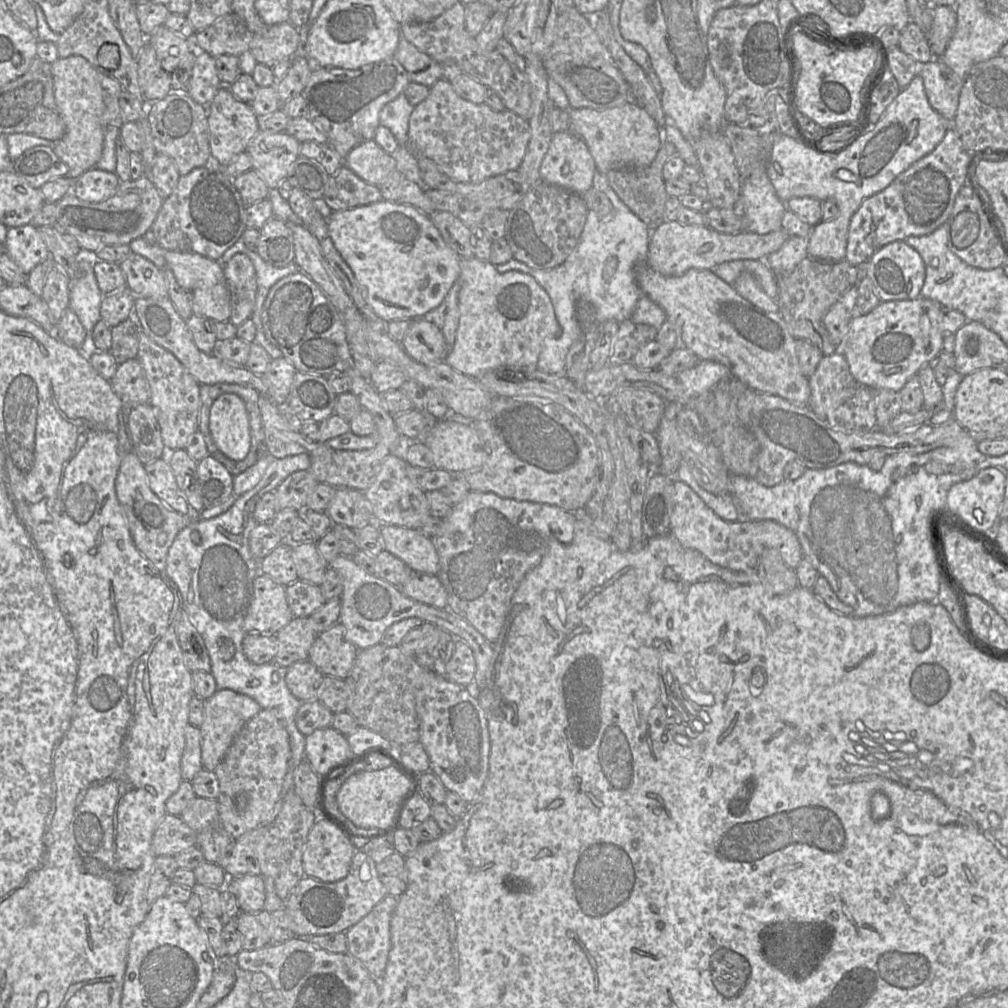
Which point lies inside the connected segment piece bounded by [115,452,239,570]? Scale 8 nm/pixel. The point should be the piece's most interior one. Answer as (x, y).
(153, 525)

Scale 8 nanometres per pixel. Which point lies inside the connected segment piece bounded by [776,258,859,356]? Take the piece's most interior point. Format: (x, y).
(808, 293)

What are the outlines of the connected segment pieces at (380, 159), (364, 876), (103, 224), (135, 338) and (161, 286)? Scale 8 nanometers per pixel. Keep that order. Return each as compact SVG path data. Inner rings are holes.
M374 140L355 146L343 159L343 166L352 170L365 182L379 186L396 170L395 159Z
M365 852L354 853L348 875L337 882L323 882L304 876L285 900L294 937L346 932L365 917L387 894L376 869L377 863Z
M142 176L137 180L121 182L111 198L99 203L83 201L70 192L67 197L56 203L58 217L54 225L61 226L74 236L84 252L129 245L137 238L149 236L149 230L163 201L157 187L147 176Z
M134 317L111 328L112 343L109 350L118 364L136 359L141 329Z
M131 254L120 263L127 289L136 297L165 298L168 288L162 269L138 254Z

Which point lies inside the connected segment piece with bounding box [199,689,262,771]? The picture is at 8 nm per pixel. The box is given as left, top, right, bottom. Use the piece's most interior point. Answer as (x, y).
(226, 711)

